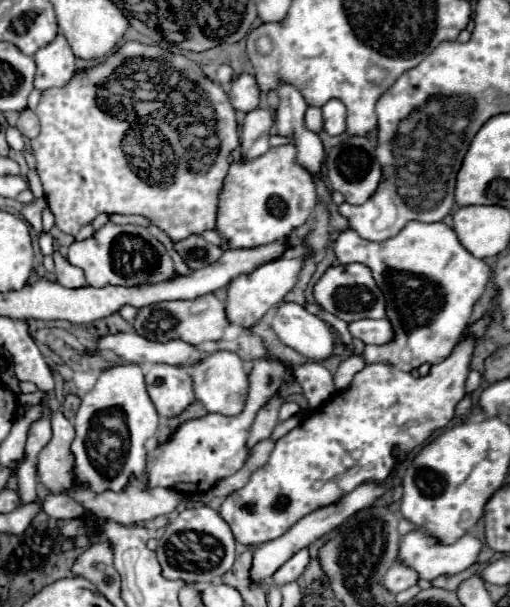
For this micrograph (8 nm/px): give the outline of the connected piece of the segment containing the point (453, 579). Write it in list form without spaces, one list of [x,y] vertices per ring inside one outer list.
[[[473,565],[473,567],[465,569],[463,573],[457,573],[457,575],[443,575],[443,577],[437,577],[435,581],[431,581],[431,585],[433,585],[433,587],[447,589],[447,591],[455,591],[455,589],[457,589],[457,585],[459,585],[461,581],[465,581],[467,577],[471,577],[473,573],[477,573],[477,565]]]

